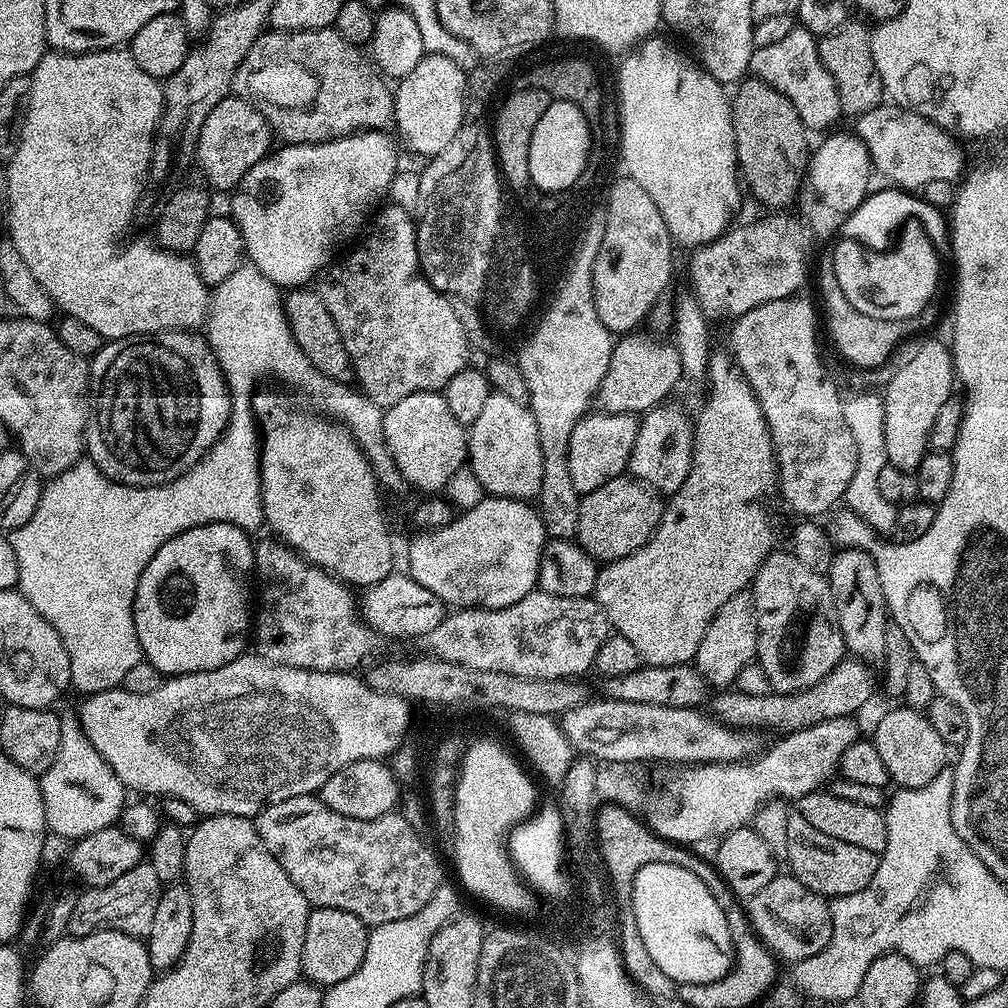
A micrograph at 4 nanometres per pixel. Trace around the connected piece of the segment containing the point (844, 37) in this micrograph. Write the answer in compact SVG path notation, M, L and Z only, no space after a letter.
M856 18L849 19L848 23L834 30L834 34L819 37L818 54L822 66L830 72L830 78L838 88L838 102L845 117L855 118L872 112L885 99L882 78L878 74L878 66L874 66L874 54L870 50L871 41L869 29L864 29Z

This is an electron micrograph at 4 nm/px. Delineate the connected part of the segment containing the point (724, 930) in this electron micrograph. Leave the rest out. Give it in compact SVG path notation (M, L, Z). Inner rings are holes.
M655 863L642 866L632 883L630 899L630 914L638 926L638 934L642 934L642 946L646 946L650 958L658 962L661 970L670 974L670 978L674 978L677 986L718 982L731 972L736 951L730 926L726 922L722 906L718 906L718 898L710 894L710 889L702 883L702 878L690 874L690 870L683 869L682 866Z

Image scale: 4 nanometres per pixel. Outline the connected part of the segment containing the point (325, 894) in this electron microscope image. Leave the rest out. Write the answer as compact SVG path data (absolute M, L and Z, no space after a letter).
M315 795L295 796L286 798L286 802L266 806L256 813L254 823L262 842L266 842L266 850L278 858L290 882L302 890L312 908L346 910L346 914L354 914L354 918L369 926L398 922L398 918L418 914L445 879L439 858L416 833L419 832L417 825L406 822L404 815L396 810L382 818L359 820L346 818L346 814L334 814L334 810Z

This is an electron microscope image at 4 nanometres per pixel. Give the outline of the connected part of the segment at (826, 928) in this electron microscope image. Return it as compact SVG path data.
M778 874L765 888L758 890L758 894L747 897L746 911L761 942L781 961L805 960L818 954L818 950L830 942L831 903L791 874Z

